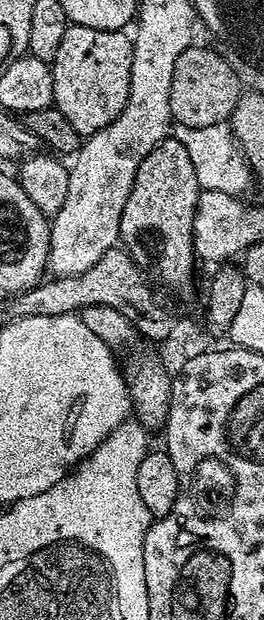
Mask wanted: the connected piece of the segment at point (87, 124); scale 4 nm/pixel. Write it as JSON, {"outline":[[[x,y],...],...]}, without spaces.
{"outline":[[[72,24],[52,60],[54,107],[66,114],[70,126],[78,130],[81,138],[110,126],[126,106],[130,94],[132,40],[124,35],[123,31],[94,30],[90,26]]]}

